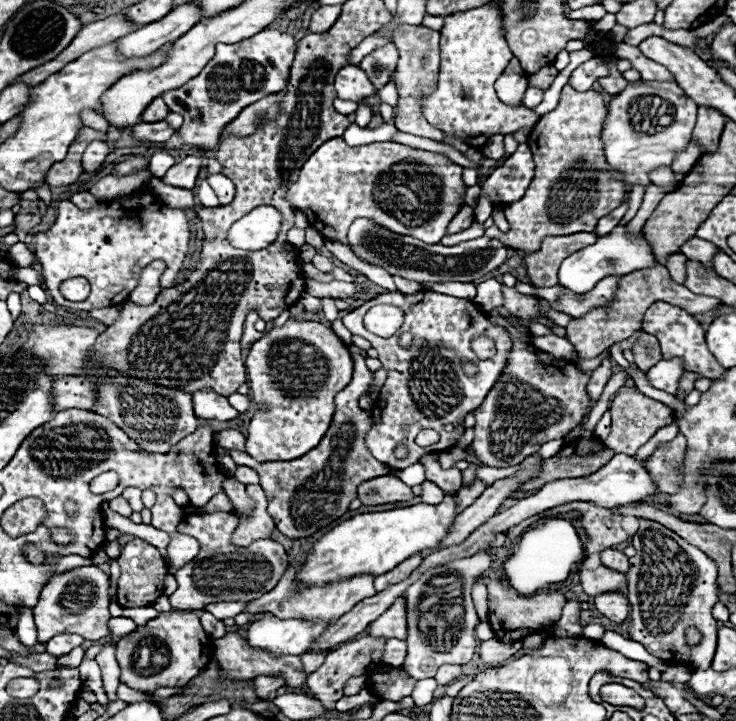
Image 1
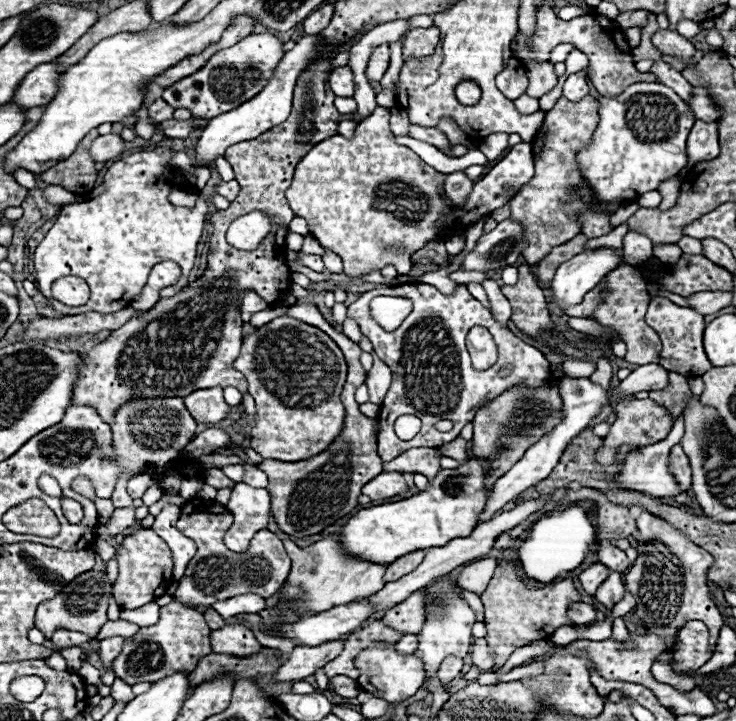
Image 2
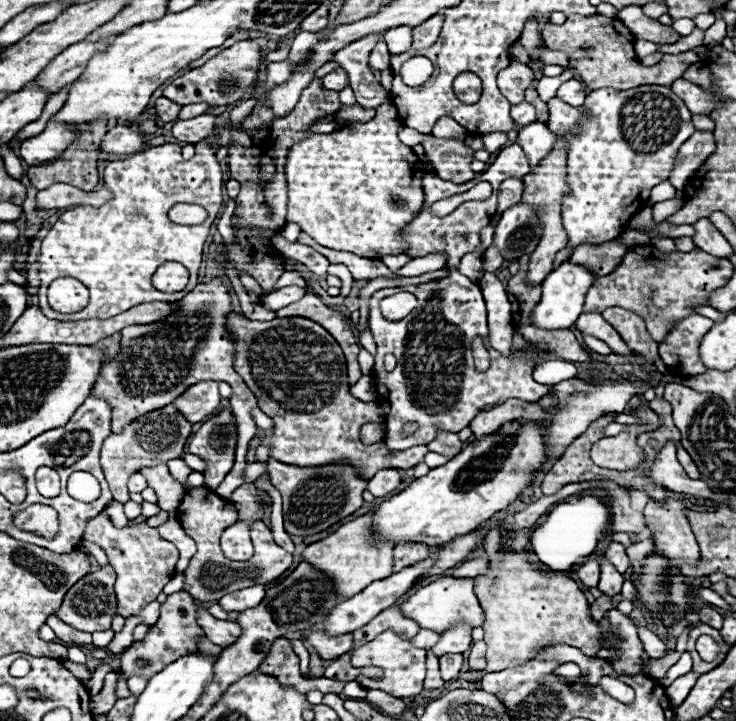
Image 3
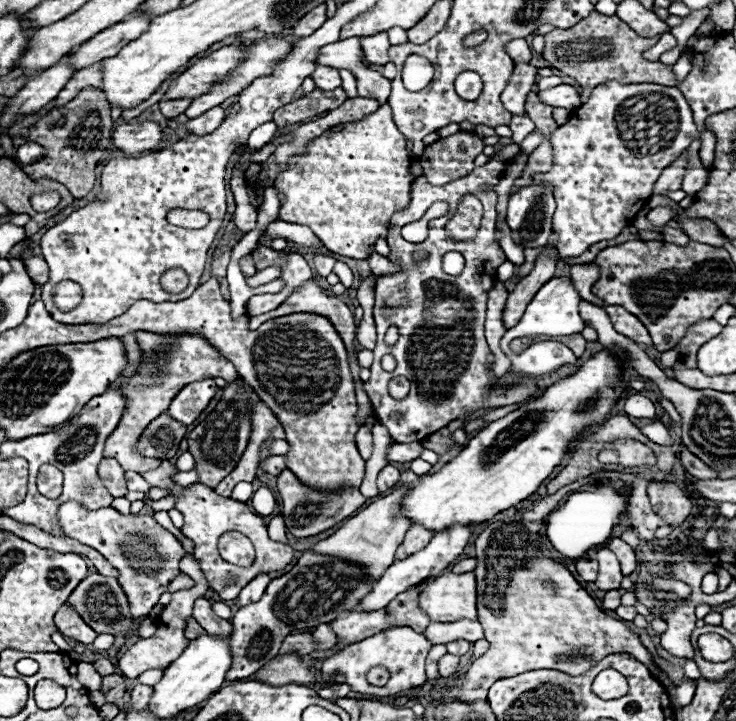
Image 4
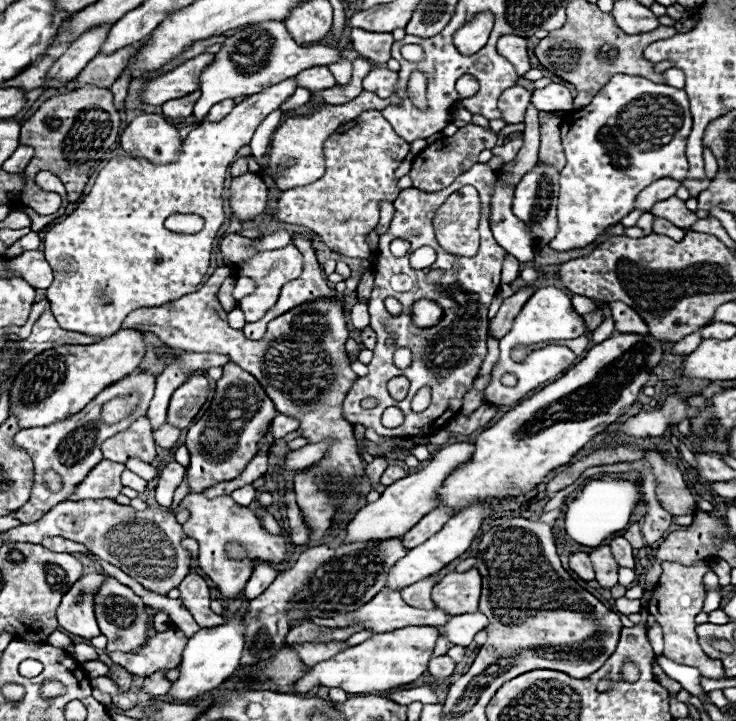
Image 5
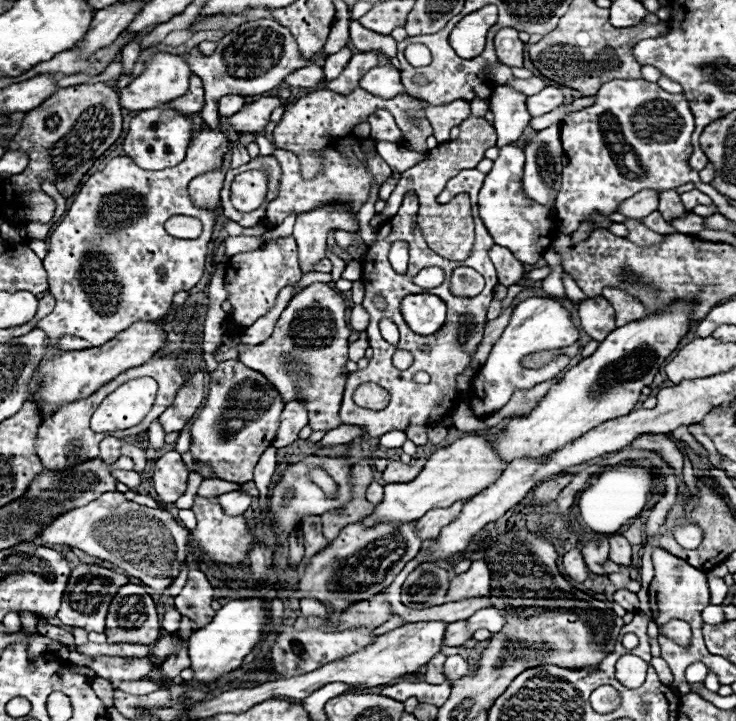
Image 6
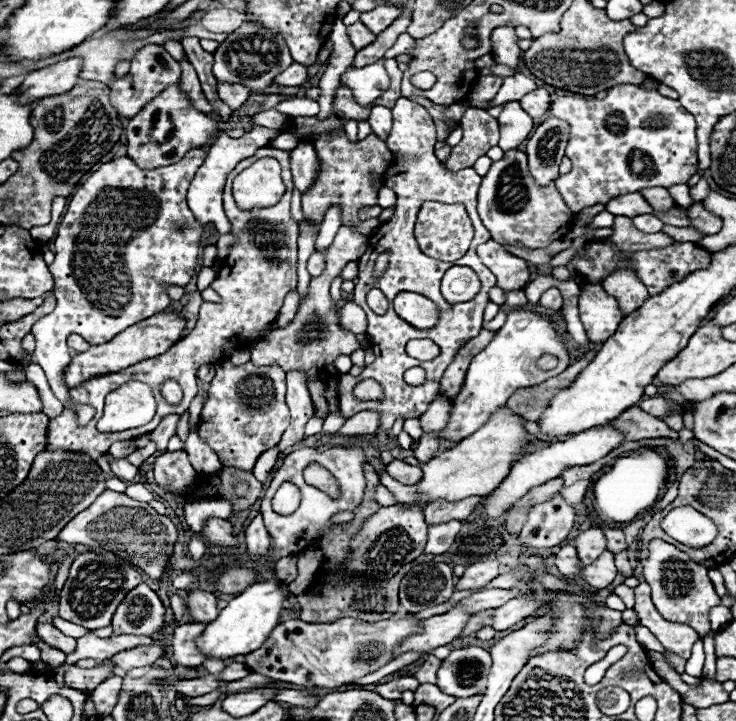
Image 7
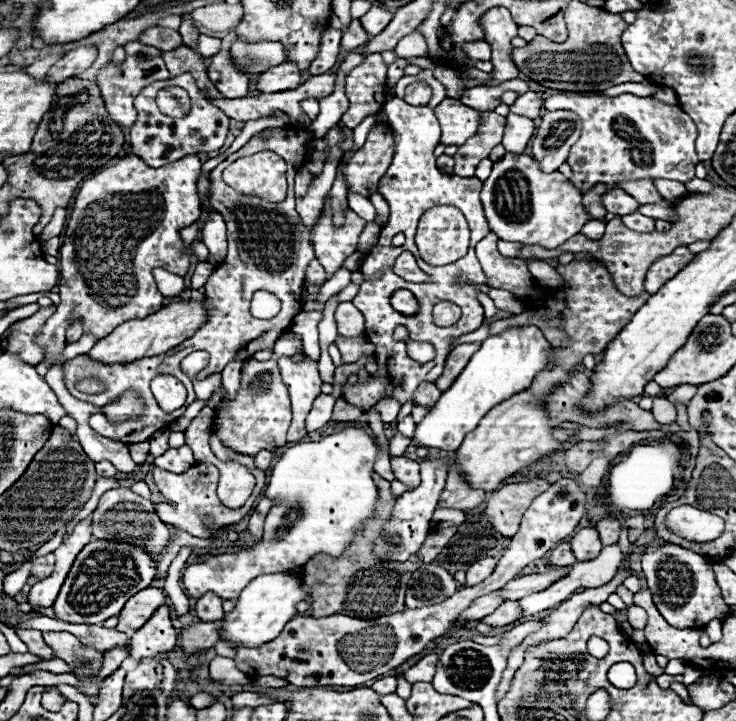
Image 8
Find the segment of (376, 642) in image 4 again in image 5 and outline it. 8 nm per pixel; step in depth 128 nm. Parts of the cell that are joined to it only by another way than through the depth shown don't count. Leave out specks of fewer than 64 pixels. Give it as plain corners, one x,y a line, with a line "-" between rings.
406,626
386,634
374,634
362,644
346,648
330,660
316,664
304,678
294,684
294,690
298,694
306,694
314,686
340,686
348,694
372,694
412,684
428,670
428,660
434,650
436,638
438,632
434,626

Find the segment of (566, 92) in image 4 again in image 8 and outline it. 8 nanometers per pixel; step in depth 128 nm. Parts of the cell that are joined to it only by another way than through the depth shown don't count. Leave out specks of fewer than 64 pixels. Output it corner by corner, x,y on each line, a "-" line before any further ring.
528,90
526,94
522,94
522,96
516,98
516,102
510,106
510,112
522,114
522,116
528,116
528,118
534,120
534,118
540,116
542,108
544,108
544,100
536,92

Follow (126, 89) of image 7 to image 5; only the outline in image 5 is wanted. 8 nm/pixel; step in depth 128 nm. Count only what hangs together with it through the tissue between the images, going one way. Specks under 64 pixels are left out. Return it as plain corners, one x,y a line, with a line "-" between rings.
200,54
196,58
190,58
182,66
174,68
172,72
166,72
164,76
158,76
154,80
148,80
142,90
142,102
160,106
164,100
174,100
186,94
192,94
200,88
200,74
202,70
212,64
216,54

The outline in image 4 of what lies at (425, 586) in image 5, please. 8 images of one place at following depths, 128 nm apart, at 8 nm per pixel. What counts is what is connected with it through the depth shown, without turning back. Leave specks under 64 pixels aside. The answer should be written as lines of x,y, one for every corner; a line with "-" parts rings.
410,588
402,594
398,594
388,606
386,606
386,616
388,616
388,624
394,626
410,626
416,632
424,632
424,628
430,624
428,616
418,608
416,604
416,596
418,596
418,588

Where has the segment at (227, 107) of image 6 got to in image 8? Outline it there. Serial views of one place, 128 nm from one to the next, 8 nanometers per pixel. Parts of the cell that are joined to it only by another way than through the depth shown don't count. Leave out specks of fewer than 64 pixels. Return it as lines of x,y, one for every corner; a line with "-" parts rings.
220,50
218,54
212,56
208,76
224,98
248,96
248,78
240,76
240,72
232,68
232,60
226,50

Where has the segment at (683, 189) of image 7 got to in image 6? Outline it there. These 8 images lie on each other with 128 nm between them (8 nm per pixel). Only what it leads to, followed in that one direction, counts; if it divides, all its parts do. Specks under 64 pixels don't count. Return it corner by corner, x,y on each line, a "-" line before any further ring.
690,190
690,192
686,192
686,194
682,194
680,196
682,198
682,202
684,202
684,206
688,206
690,210
696,206
696,204
706,204
706,206
710,206
712,204
712,200
704,194
704,192
700,192
700,190

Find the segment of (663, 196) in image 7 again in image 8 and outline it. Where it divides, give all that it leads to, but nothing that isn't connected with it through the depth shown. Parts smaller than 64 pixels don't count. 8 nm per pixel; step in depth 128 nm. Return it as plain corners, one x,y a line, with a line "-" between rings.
636,180
636,182
626,182
618,184
618,188
626,190
630,196
634,196
640,204
656,204
662,200
660,192
656,190
652,180

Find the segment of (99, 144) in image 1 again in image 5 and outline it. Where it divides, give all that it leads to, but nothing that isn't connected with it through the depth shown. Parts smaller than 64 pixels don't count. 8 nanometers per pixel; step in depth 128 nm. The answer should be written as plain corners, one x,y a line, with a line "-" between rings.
158,114
134,118
120,134
120,146
132,156
146,156
154,164
170,164
180,154
180,134

